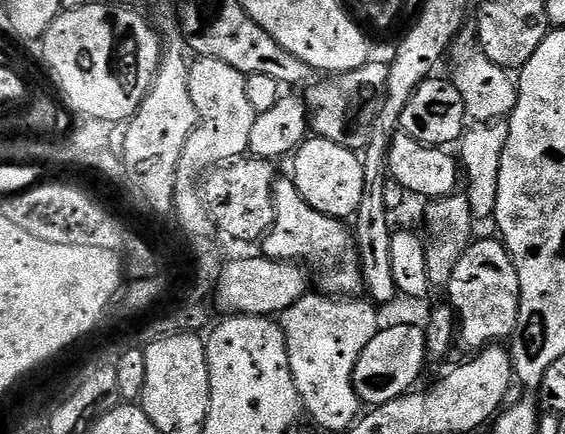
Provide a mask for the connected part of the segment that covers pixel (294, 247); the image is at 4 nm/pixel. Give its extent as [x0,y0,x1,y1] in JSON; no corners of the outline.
[260,177,363,297]

